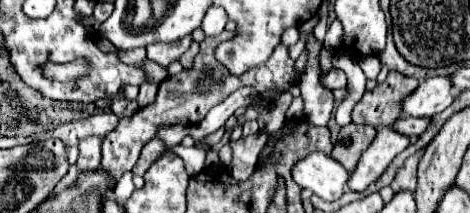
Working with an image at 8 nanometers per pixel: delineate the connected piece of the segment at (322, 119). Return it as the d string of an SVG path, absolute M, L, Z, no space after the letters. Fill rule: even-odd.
M309 36L307 50L309 50L309 60L307 60L305 72L299 76L299 82L297 82L303 98L303 120L313 126L327 126L335 100L331 90L319 84L317 56L319 56L321 44L313 36Z

